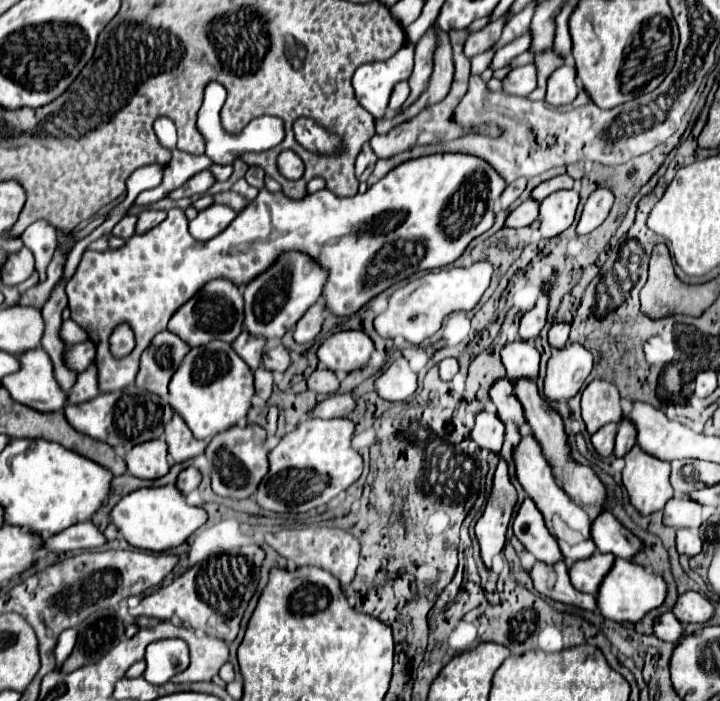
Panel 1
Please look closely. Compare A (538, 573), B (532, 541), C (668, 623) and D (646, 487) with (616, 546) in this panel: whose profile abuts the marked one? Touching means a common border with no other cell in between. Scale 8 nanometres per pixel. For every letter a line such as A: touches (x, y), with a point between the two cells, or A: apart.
A: apart
B: apart
C: apart
D: apart

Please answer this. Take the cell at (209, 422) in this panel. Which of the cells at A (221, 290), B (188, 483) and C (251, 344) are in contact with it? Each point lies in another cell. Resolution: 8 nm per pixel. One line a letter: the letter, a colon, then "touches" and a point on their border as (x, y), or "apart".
A: touches (210, 341)
B: apart
C: touches (240, 357)

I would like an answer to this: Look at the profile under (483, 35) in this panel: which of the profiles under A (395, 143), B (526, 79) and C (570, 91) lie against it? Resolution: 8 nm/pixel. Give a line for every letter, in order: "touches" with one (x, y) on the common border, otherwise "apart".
A: touches (464, 46)
B: apart
C: apart

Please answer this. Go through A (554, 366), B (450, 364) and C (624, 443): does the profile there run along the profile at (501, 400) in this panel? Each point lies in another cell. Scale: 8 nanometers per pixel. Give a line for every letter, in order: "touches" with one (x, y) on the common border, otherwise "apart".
A: apart
B: apart
C: apart

